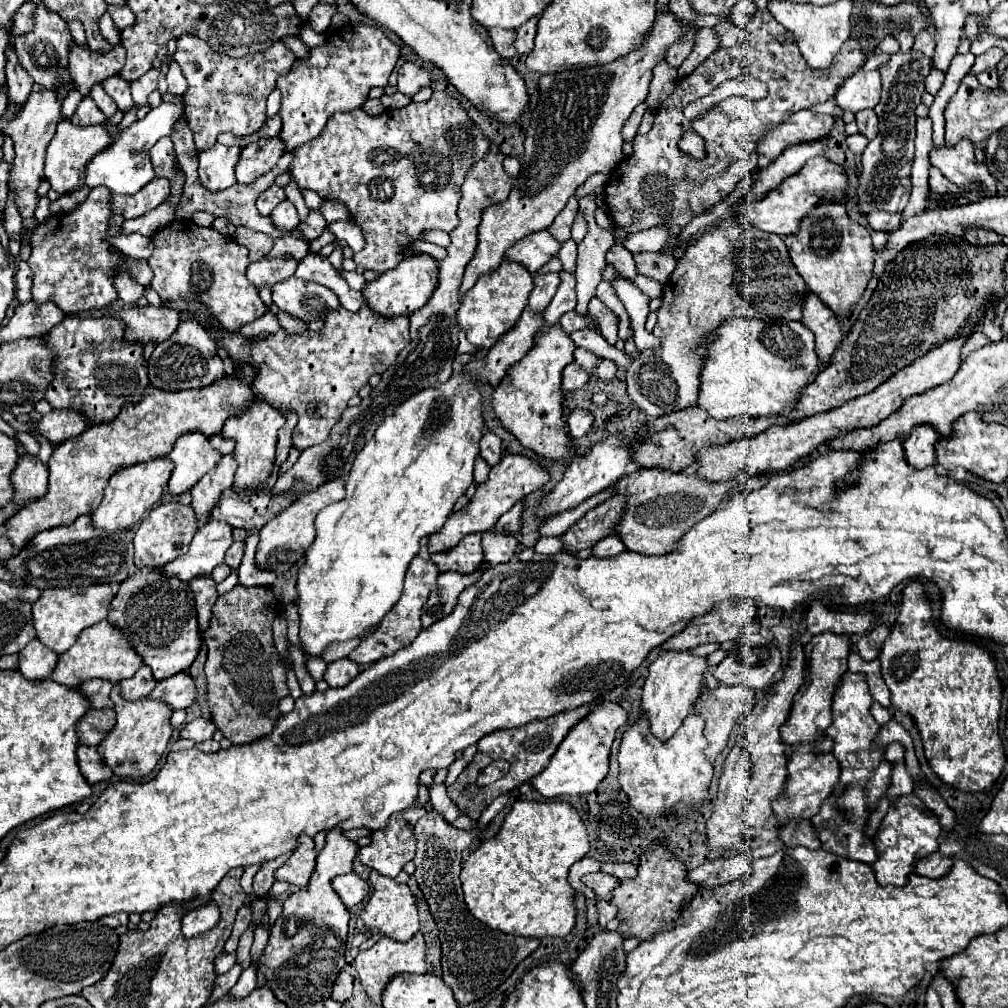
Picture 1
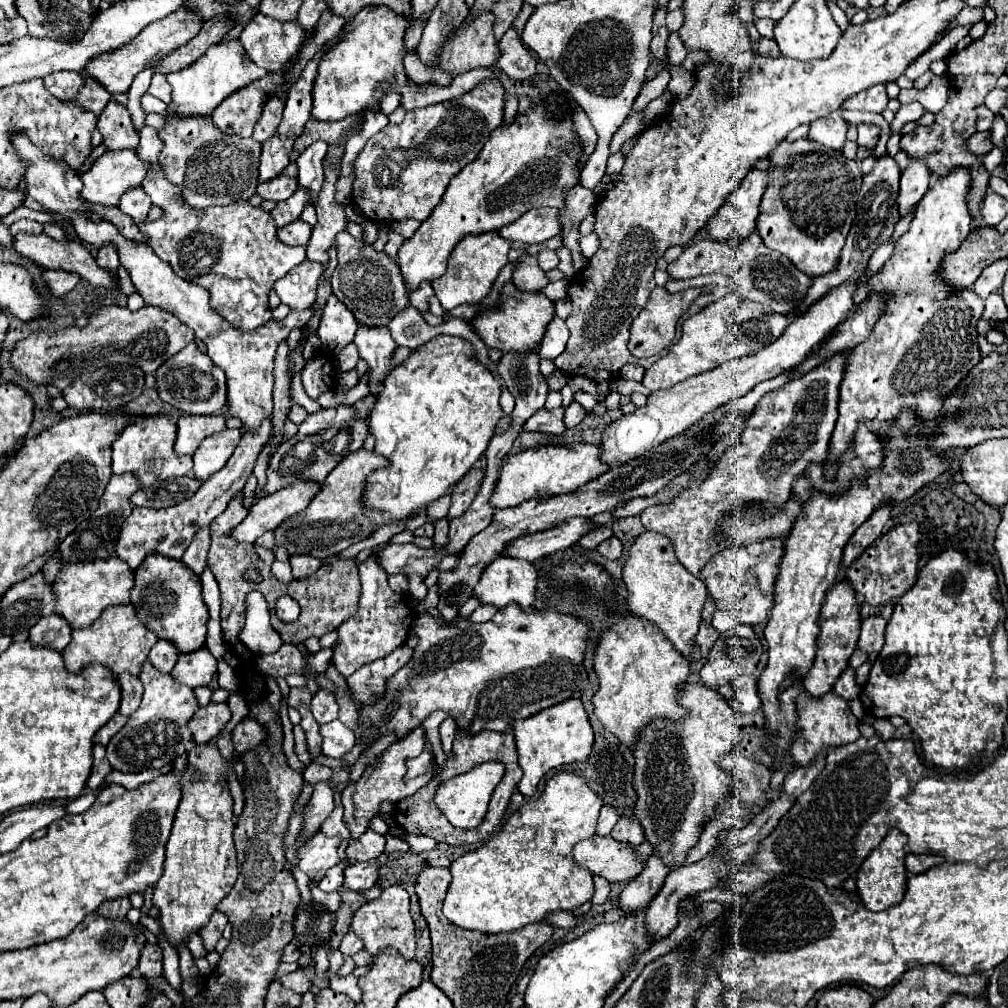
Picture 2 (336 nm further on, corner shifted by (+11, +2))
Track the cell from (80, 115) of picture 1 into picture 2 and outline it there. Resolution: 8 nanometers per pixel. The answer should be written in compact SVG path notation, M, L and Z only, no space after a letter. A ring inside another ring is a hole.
M85 76L85 86L79 90L75 100L77 100L77 106L99 116L103 112L103 108L107 106L107 102L111 100L111 94L101 84L97 84L95 80Z

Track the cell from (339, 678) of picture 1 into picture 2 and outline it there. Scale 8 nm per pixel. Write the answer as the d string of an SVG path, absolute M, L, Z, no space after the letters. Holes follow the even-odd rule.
M319 688L317 694L313 696L311 700L311 712L315 716L315 720L319 724L325 724L325 722L331 722L337 718L337 700L335 700L335 694L329 692L327 688Z

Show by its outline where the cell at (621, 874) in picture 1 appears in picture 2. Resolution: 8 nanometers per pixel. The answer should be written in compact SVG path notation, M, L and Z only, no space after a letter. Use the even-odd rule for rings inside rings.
M621 818L617 822L617 826L613 828L611 836L617 840L617 842L623 842L627 846L631 846L633 850L639 848L639 844L643 842L643 830L641 830L641 824L635 820L635 818Z

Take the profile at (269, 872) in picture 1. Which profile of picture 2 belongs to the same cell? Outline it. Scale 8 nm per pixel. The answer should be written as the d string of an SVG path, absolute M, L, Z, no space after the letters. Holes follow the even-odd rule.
M327 780L315 782L313 784L313 796L307 804L307 810L303 810L303 830L301 836L311 838L319 832L321 824L329 818L329 814L333 812L335 804L333 804L333 790L329 786Z

